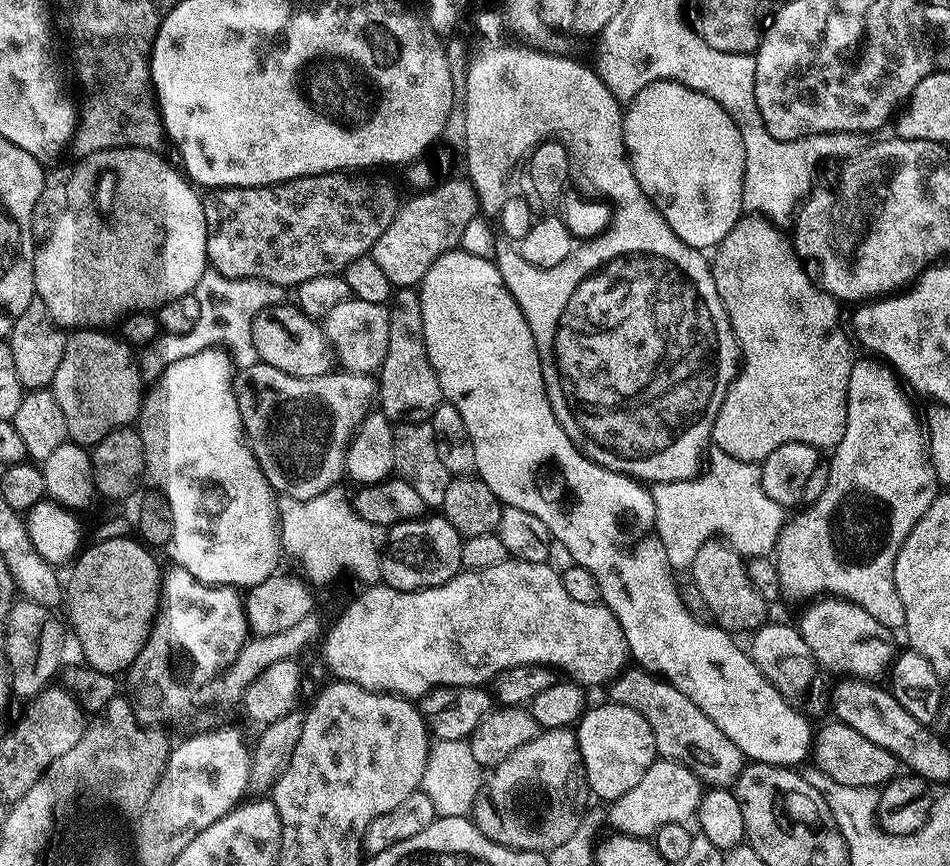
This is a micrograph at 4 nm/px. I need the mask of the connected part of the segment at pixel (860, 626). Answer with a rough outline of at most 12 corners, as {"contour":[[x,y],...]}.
{"contour":[[820,598],[798,627],[821,669],[872,680],[893,633],[862,606]]}

